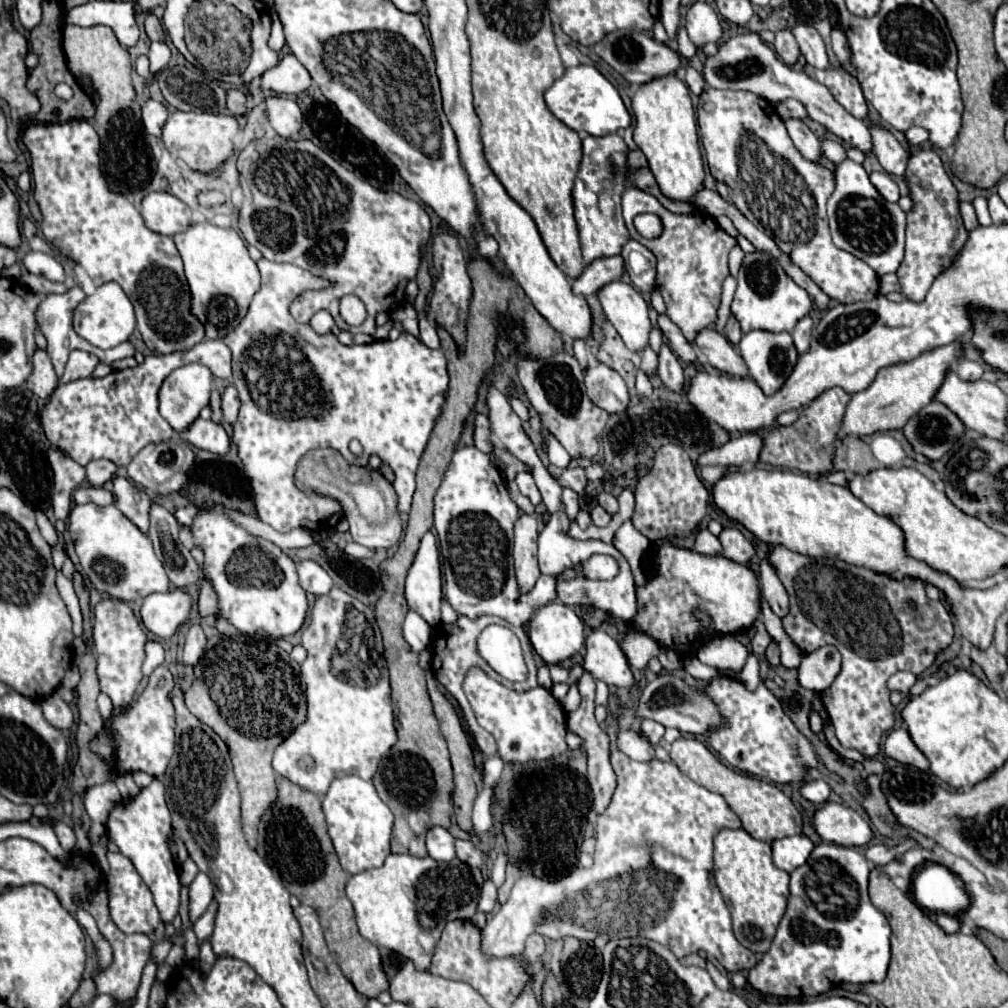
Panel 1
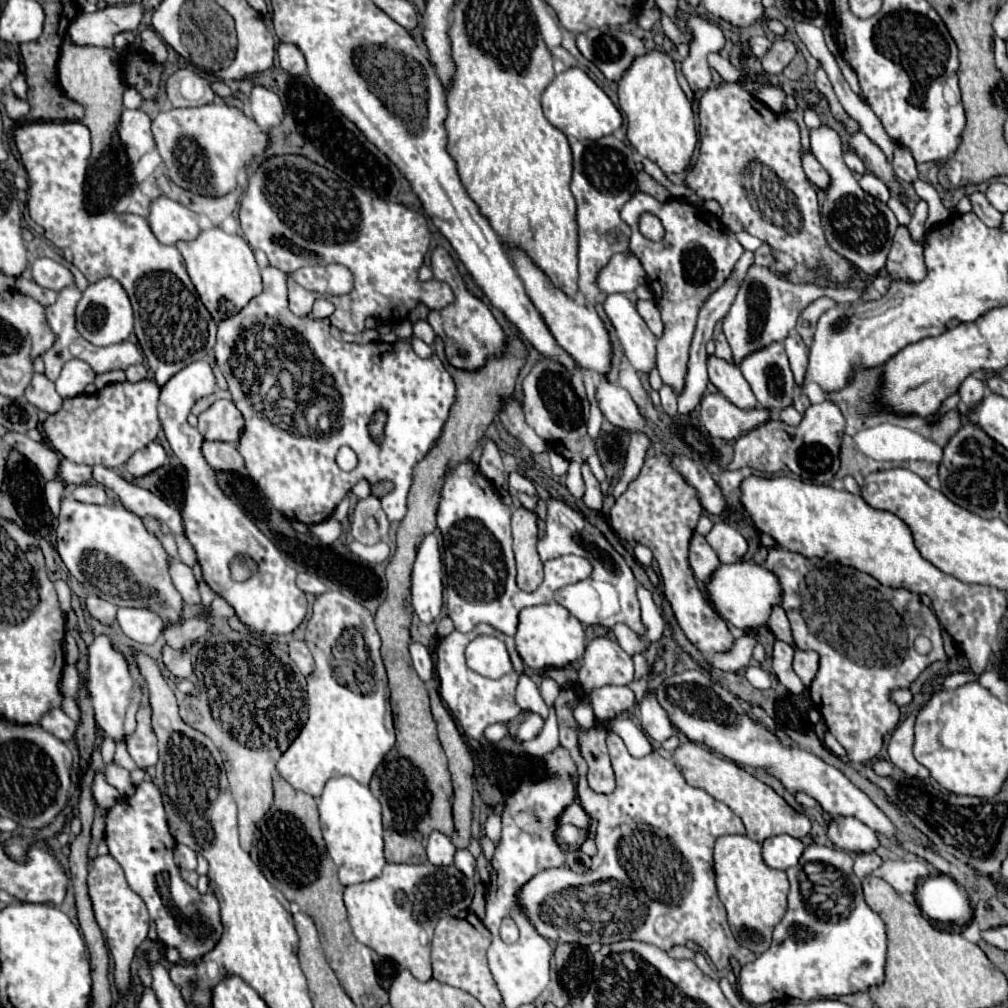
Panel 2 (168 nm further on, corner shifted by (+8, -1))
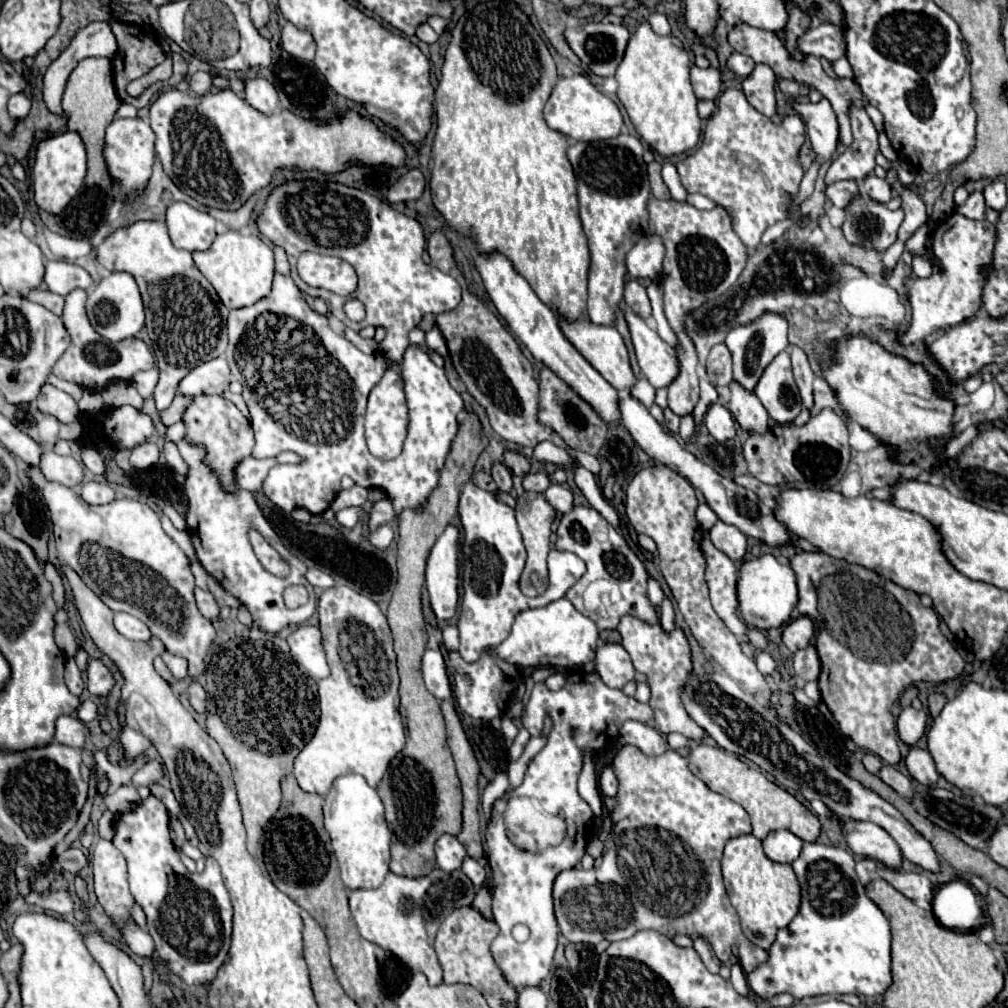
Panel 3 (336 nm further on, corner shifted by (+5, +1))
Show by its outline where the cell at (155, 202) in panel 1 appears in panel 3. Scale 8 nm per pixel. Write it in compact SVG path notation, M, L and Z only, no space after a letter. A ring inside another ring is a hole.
M175 202L167 208L167 228L173 246L189 252L207 250L215 240L215 218L185 202Z

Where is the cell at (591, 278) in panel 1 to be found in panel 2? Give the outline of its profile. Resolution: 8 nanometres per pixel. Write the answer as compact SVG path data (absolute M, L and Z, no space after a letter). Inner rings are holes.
M632 252L614 254L610 262L600 270L596 284L604 294L634 292L644 282L644 276L646 272Z

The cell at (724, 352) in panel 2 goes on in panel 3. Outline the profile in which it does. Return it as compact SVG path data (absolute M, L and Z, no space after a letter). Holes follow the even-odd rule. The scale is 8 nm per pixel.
M717 344L711 348L707 356L707 374L713 386L729 386L733 382L731 376L731 352L725 344Z

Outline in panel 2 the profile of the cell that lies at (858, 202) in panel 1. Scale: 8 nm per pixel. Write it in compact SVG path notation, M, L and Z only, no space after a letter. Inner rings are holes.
M820 126L818 130L810 130L810 150L830 176L830 186L826 188L826 200L822 204L822 228L830 248L858 266L860 272L868 276L880 274L886 266L890 244L898 228L894 212L858 186L852 170L844 164L840 136L832 128Z

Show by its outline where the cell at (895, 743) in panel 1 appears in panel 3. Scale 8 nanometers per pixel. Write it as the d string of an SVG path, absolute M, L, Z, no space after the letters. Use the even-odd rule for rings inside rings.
M909 748L909 754L905 758L905 766L907 766L909 774L923 786L933 786L939 780L939 772L935 768L931 754L921 748Z

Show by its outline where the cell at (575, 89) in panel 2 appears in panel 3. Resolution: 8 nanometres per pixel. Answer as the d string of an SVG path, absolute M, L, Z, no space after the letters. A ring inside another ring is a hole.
M575 74L571 78L559 78L557 86L551 92L551 98L545 106L545 120L549 128L561 132L567 138L577 142L593 142L593 140L609 140L619 136L623 126L623 116L617 104L603 96L583 74Z

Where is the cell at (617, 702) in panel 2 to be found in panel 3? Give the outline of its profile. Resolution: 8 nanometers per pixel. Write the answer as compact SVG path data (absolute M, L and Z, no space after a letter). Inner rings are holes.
M573 672L567 676L567 684L557 692L549 690L545 684L533 686L533 692L521 716L523 728L527 728L531 736L541 736L547 716L553 722L551 732L547 736L547 744L539 754L535 754L535 758L529 760L523 784L513 788L509 796L541 796L541 784L545 784L545 802L551 800L547 802L547 810L553 814L561 812L565 816L567 838L561 842L561 846L547 848L541 854L519 850L505 836L505 824L502 822L504 809L499 811L495 807L485 830L488 866L493 870L492 913L497 926L501 928L499 936L491 944L491 950L507 980L517 990L525 986L539 986L549 974L549 966L553 962L559 938L559 928L553 912L553 880L559 872L573 868L583 858L589 842L593 812L589 804L577 794L577 778L583 768L583 756L587 750L601 752L607 746L607 730L611 724L615 724L617 738L619 728L625 720L637 720L647 724L653 720L653 710L649 704L641 704L635 698L625 696L621 690L609 688L601 682L595 672ZM515 924L529 926L531 936L527 942L517 942L511 936L511 928Z

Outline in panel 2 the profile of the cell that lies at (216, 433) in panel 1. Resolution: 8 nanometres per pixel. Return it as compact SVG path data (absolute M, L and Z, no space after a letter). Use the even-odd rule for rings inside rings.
M202 442L202 454L206 462L214 470L224 472L240 472L244 468L244 460L238 454L238 450L228 442Z

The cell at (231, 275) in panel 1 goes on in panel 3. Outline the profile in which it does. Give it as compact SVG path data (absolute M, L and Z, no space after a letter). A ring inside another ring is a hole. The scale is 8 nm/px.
M225 232L219 234L213 242L213 246L205 252L193 252L193 260L197 268L203 272L203 276L213 284L217 290L221 302L227 308L243 308L251 306L257 300L269 296L271 282L275 274L275 260L273 250L269 244L265 244L261 238L253 234L239 234L239 232Z

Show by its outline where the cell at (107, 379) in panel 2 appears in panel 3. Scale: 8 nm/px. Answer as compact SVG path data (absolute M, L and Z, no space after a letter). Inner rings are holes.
M111 382L103 392L101 392L105 404L109 406L121 406L121 404L129 404L133 408L143 408L143 398L139 396L139 392L129 384L129 382Z

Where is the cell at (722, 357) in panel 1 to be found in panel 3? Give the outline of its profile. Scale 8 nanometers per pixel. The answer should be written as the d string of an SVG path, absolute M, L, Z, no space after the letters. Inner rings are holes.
M731 382L731 402L727 408L735 416L737 424L749 434L765 434L769 430L769 414L755 394L747 392L737 382Z

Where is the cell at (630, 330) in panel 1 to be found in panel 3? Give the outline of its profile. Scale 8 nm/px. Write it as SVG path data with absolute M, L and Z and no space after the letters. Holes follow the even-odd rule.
M625 310L625 318L629 322L641 372L647 376L653 388L667 388L679 372L677 352L665 344L659 334L637 314Z

